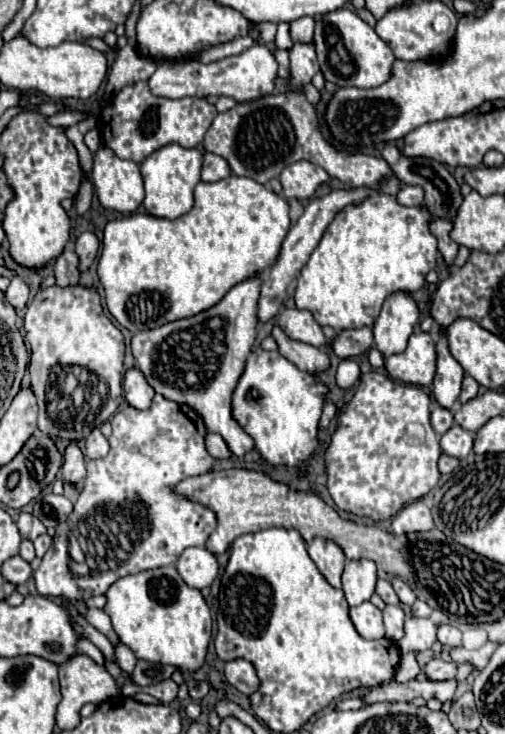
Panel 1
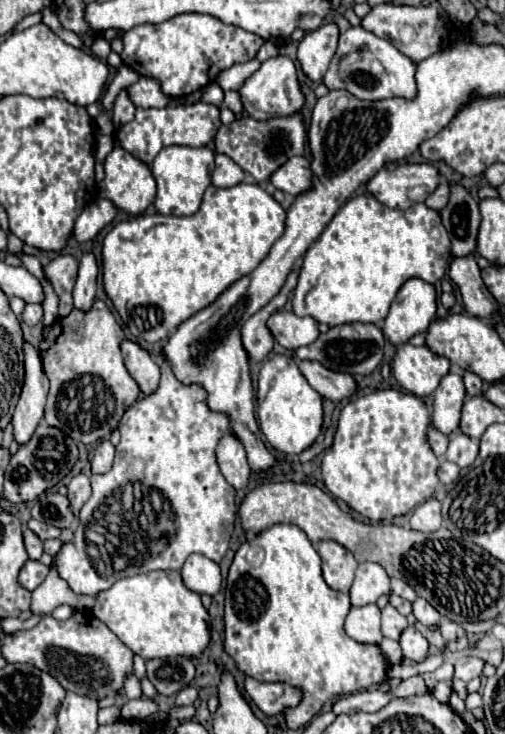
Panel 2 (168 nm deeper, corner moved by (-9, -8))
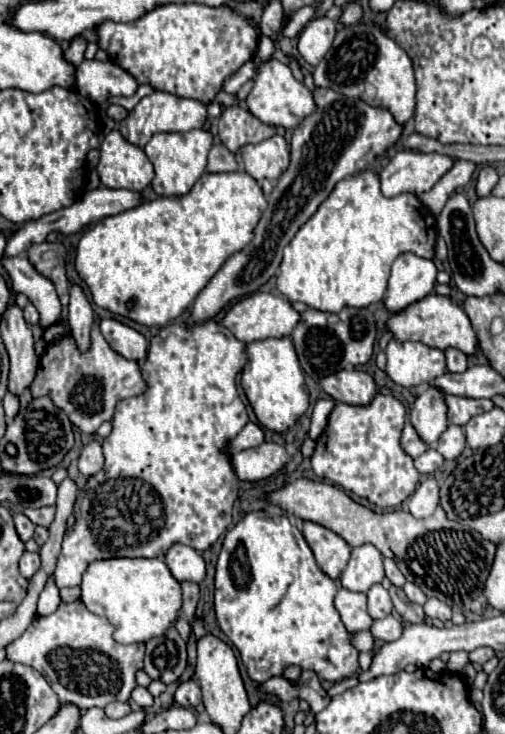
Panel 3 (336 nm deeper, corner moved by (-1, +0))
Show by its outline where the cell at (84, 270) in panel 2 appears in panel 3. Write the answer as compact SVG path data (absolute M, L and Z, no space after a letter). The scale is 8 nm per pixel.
M71 283L69 287L69 327L71 327L71 335L77 341L79 349L87 349L89 347L89 331L91 331L91 323L95 319L95 313L91 309L91 303L85 295L85 291L81 289L81 285Z

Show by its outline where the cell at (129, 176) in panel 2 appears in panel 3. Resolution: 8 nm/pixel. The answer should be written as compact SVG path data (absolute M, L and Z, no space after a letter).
M117 129L101 141L97 173L103 187L143 191L153 179L153 165L143 149L127 143Z

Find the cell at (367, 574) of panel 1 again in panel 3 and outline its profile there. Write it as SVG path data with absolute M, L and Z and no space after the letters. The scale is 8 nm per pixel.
M361 545L351 551L351 559L341 573L341 585L349 591L367 593L371 585L381 583L383 573L383 557L373 545Z

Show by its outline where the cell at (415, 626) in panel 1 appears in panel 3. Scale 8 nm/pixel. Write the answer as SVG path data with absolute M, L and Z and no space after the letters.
M389 615L385 619L375 621L373 627L371 627L371 633L375 635L375 639L389 643L391 639L399 639L399 635L403 633L403 623L397 621L393 615Z

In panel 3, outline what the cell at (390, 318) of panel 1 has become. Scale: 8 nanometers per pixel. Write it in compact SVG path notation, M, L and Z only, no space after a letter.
M413 253L399 255L393 263L387 293L385 293L385 309L387 313L399 313L407 309L411 303L433 293L437 269L433 261L421 259Z

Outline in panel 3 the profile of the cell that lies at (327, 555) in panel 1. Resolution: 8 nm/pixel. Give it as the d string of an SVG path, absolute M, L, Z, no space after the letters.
M311 521L303 523L303 535L317 559L319 569L331 579L339 579L349 561L351 547L337 533Z

